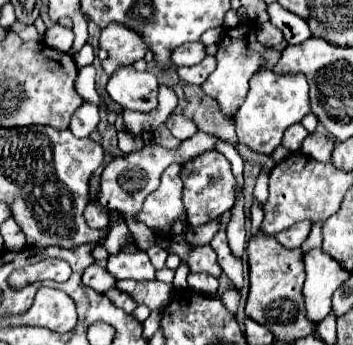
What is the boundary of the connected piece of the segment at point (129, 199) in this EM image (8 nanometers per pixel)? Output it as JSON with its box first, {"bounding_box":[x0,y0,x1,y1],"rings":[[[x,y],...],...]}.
{"bounding_box":[96,131,220,251],"rings":[[[198,131],[196,135],[192,135],[192,139],[182,141],[178,149],[166,149],[166,147],[160,147],[158,143],[150,143],[150,145],[144,145],[140,151],[132,151],[132,153],[128,153],[128,155],[118,155],[118,157],[114,157],[114,159],[104,167],[104,171],[102,171],[102,175],[100,175],[100,187],[98,187],[98,193],[96,193],[96,203],[100,203],[100,205],[106,207],[106,209],[116,209],[116,211],[124,213],[124,217],[126,217],[128,223],[130,223],[128,227],[130,227],[130,231],[132,231],[132,235],[134,235],[134,239],[136,239],[136,245],[146,251],[148,247],[152,247],[152,245],[156,243],[156,237],[154,237],[154,233],[152,233],[144,223],[134,221],[134,217],[136,217],[136,213],[140,211],[140,207],[142,207],[146,195],[152,193],[152,191],[158,187],[160,175],[162,175],[162,171],[164,171],[168,165],[172,165],[172,163],[182,165],[182,163],[186,163],[188,159],[194,159],[196,155],[202,155],[204,151],[214,151],[218,141],[220,141],[218,137]]]}

